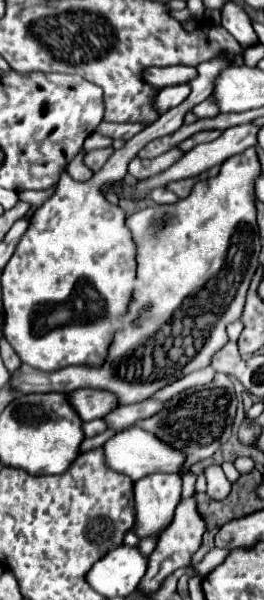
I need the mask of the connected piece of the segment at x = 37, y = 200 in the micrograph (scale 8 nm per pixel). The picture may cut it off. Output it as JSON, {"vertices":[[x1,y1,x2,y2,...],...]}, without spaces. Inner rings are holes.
{"vertices":[[56,185,52,188,44,191,35,191,35,190,25,190,19,192,19,200,31,204,29,212,24,216,25,218,30,218,35,210,39,208,55,191]]}

